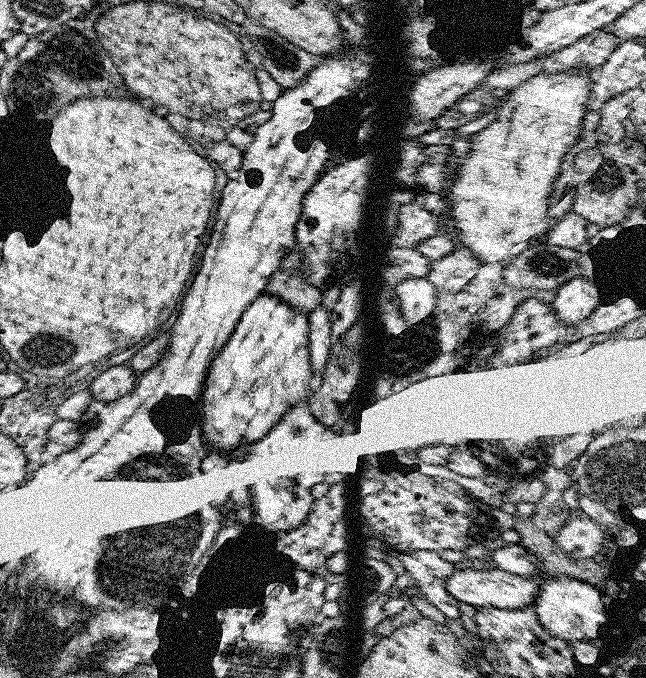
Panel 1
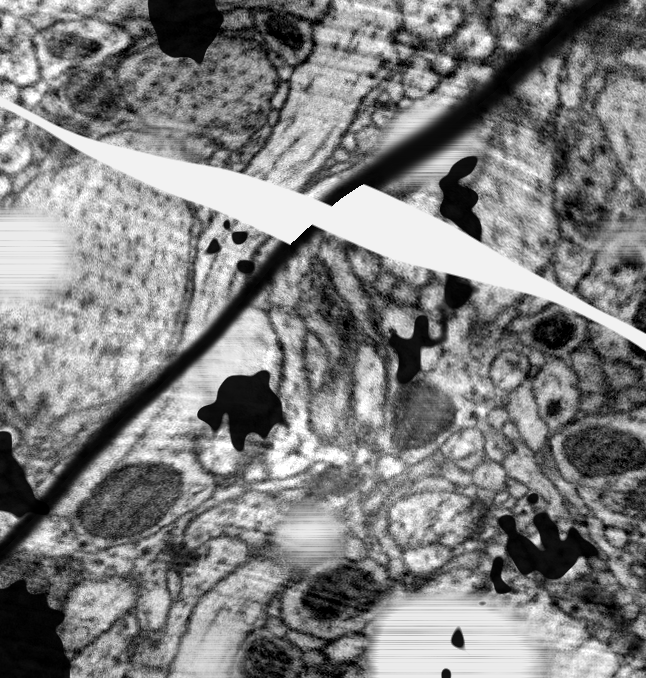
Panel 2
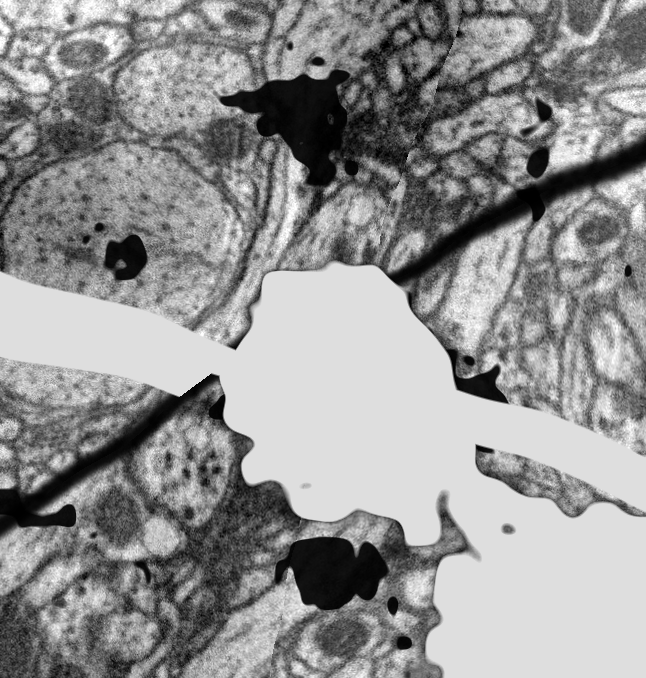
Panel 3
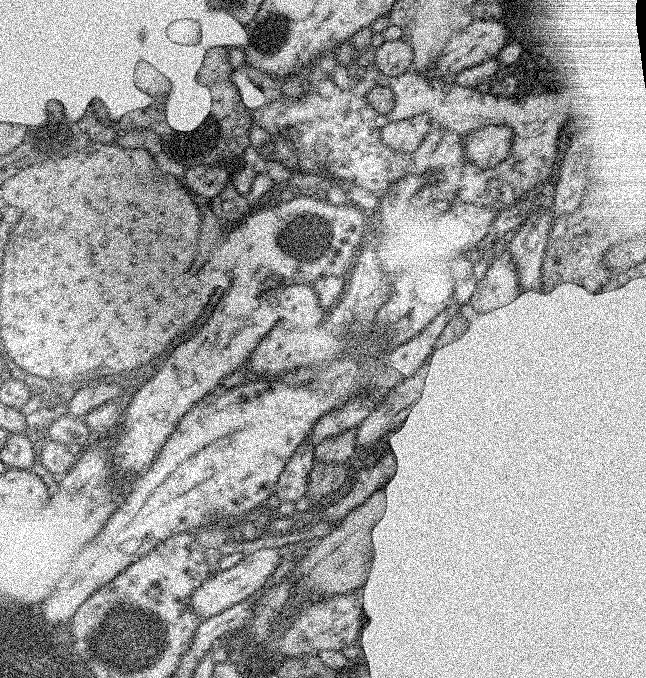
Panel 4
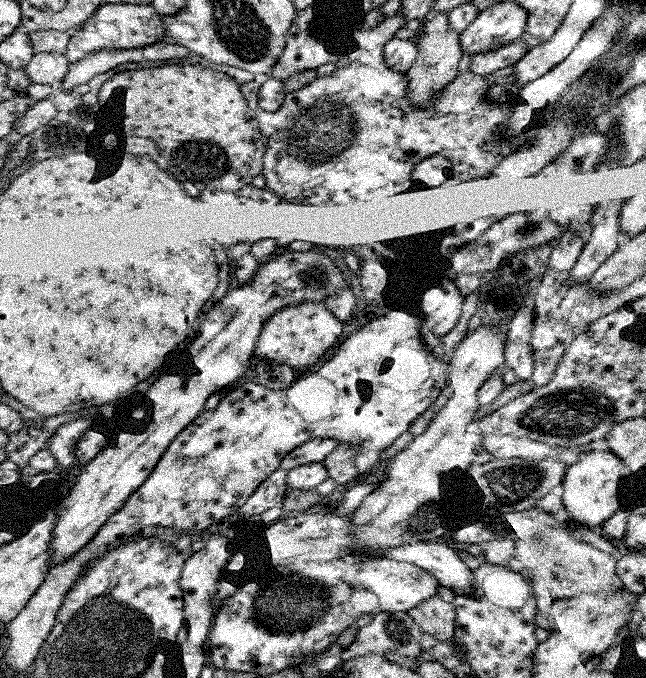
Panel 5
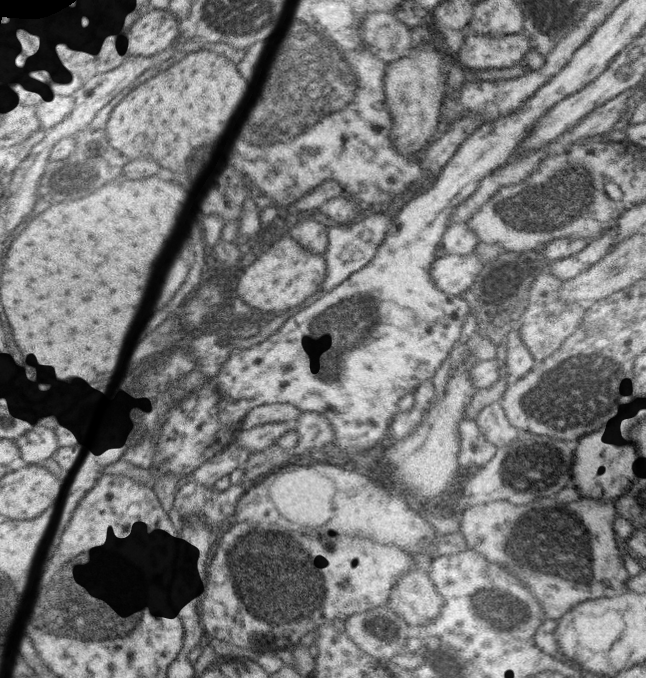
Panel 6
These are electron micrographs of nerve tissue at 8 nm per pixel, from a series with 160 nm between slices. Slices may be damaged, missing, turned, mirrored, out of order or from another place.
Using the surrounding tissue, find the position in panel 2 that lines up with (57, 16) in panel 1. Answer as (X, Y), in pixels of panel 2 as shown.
(76, 62)

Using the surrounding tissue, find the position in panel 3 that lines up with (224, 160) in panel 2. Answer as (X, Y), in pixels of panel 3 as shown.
(241, 170)

